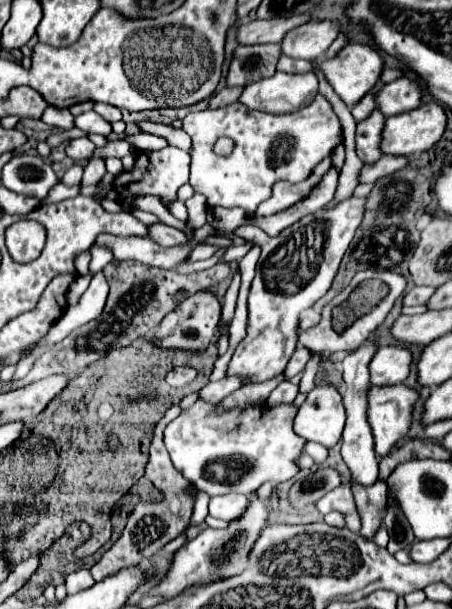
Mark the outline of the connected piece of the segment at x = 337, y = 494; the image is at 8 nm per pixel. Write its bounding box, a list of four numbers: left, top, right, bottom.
[317,484,359,532]

